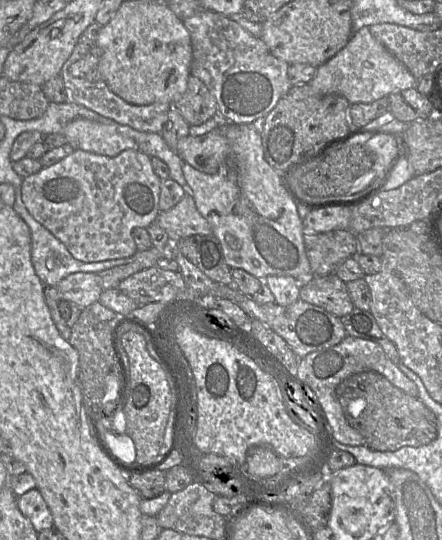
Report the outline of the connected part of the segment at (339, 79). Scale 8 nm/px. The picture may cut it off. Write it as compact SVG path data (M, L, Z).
M364 26L351 36L342 50L316 68L308 84L318 94L339 94L350 104L356 104L372 103L393 92L416 88L417 82L408 68L371 35L369 26Z

